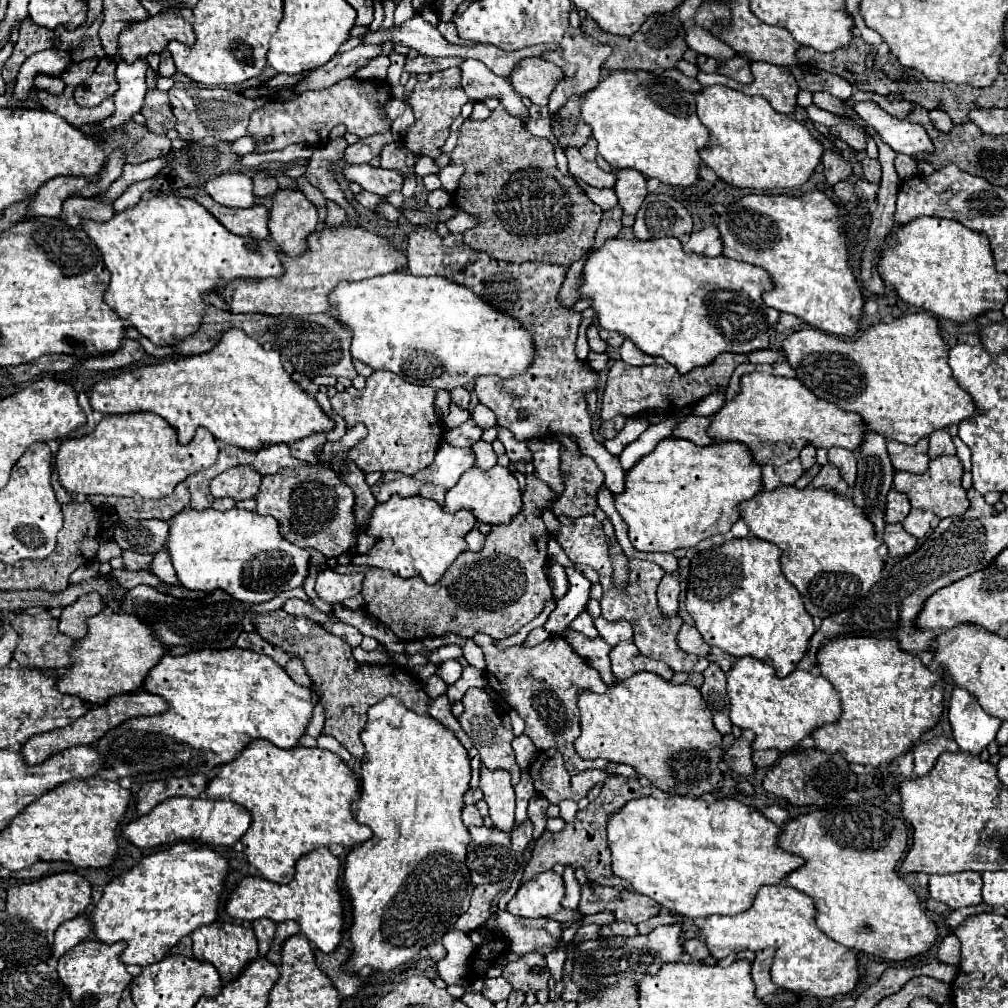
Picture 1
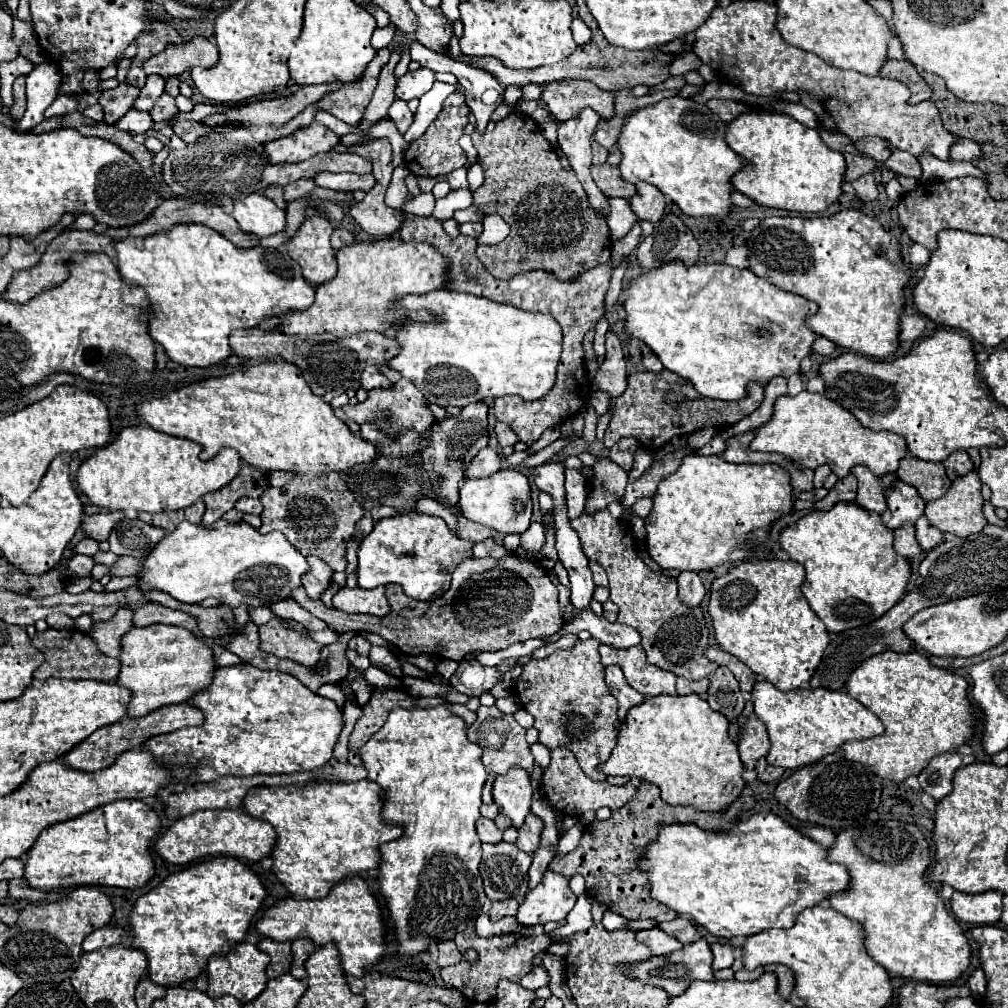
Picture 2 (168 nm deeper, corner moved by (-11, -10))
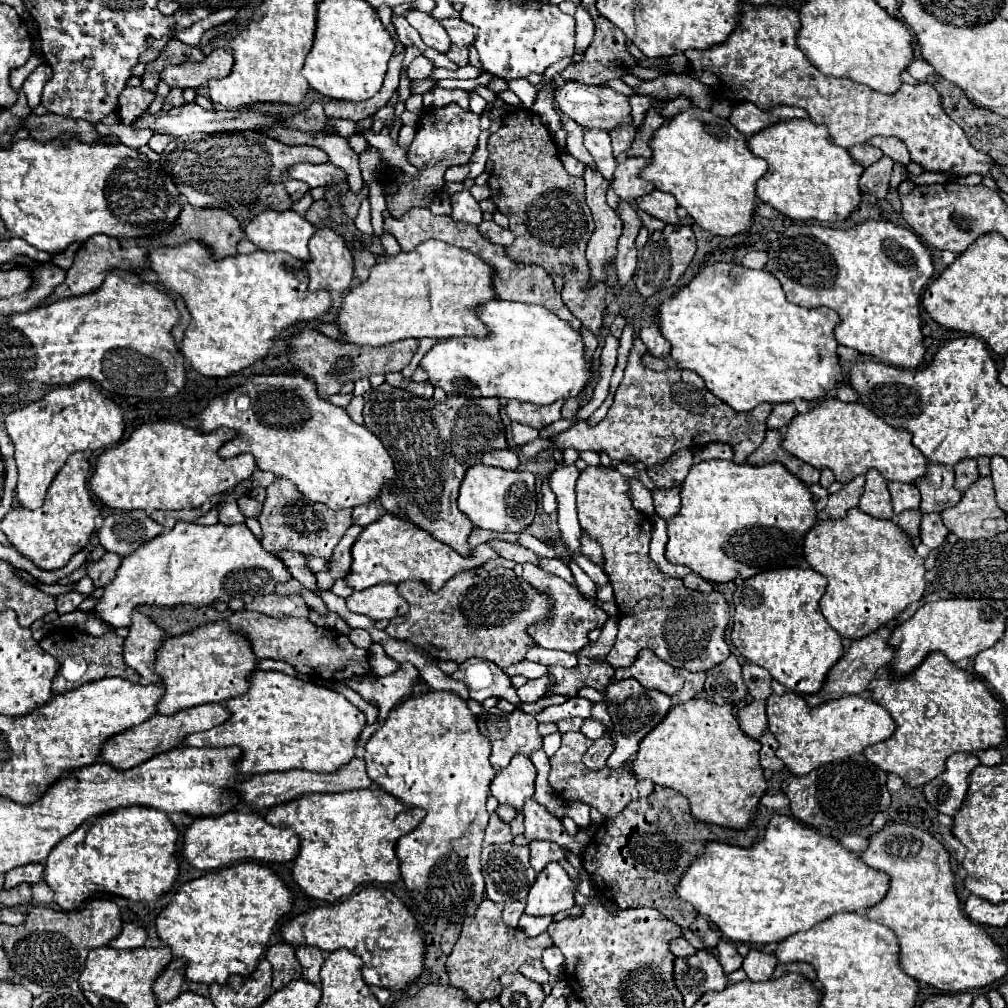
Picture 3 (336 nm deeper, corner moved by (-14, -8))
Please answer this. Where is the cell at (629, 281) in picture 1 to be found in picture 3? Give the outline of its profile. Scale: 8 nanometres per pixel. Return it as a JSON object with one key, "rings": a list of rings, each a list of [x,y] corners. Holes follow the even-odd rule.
{"rings":[[[714,263],[714,265],[706,267],[704,271],[700,271],[686,287],[682,287],[676,293],[676,297],[664,301],[660,305],[660,313],[658,313],[656,319],[660,323],[662,335],[672,345],[672,359],[678,363],[678,367],[690,369],[690,371],[698,373],[706,381],[706,387],[718,399],[722,399],[724,403],[728,403],[734,411],[752,411],[760,403],[790,403],[794,399],[818,401],[818,399],[824,399],[832,389],[836,389],[838,383],[842,383],[842,379],[844,379],[844,371],[842,371],[840,361],[838,361],[838,341],[834,337],[834,329],[836,329],[836,325],[840,325],[840,317],[832,309],[828,309],[828,307],[804,309],[800,305],[788,303],[788,299],[784,297],[780,281],[770,271],[756,271],[756,269],[748,269],[748,267],[734,265],[734,263]]]}

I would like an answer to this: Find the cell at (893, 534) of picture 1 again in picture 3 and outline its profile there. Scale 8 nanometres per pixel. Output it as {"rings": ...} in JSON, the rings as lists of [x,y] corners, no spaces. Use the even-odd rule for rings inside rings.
{"rings":[[[914,509],[902,511],[898,515],[898,525],[910,535],[914,547],[920,545],[920,519],[922,519],[922,513],[920,511],[914,511]]]}

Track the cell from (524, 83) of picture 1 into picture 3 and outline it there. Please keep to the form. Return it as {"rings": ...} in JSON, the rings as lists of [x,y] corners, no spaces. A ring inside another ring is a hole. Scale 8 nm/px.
{"rings":[[[576,81],[564,83],[556,89],[556,105],[560,107],[562,113],[566,113],[578,125],[588,127],[588,129],[596,127],[596,129],[612,131],[618,125],[632,123],[632,117],[630,117],[632,109],[630,109],[628,97],[622,95],[622,93],[616,93],[610,87],[602,87],[602,85],[580,85]]]}

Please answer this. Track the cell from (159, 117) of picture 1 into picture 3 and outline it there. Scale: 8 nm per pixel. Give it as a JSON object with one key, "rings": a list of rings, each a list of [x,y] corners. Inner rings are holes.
{"rings":[[[170,89],[168,97],[166,97],[166,103],[164,103],[164,109],[172,109],[172,107],[182,107],[186,105],[184,97],[182,97],[182,89]]]}

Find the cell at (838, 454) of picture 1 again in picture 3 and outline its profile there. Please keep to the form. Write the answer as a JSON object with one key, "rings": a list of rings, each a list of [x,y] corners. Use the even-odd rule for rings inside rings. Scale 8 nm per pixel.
{"rings":[[[878,471],[866,473],[866,487],[858,507],[876,519],[892,519],[894,511],[892,511],[888,481]]]}

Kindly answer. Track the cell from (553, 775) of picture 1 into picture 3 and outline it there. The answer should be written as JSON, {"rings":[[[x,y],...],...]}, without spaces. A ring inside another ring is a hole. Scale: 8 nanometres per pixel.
{"rings":[[[580,731],[578,733],[564,733],[562,735],[562,747],[550,757],[550,785],[554,791],[564,799],[564,801],[584,801],[590,807],[596,807],[604,817],[616,817],[622,813],[622,809],[640,797],[648,797],[654,791],[652,781],[640,781],[632,775],[632,767],[624,765],[622,769],[608,769],[602,767],[600,771],[592,771],[582,763],[582,755],[586,749],[592,745],[588,737],[584,737]]]}

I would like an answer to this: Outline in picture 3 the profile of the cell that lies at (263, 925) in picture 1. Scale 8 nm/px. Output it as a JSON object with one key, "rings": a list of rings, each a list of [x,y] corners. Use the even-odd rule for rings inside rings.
{"rings":[[[288,943],[270,945],[266,951],[266,959],[272,963],[274,969],[274,991],[280,991],[294,979],[302,977],[302,967],[294,955],[294,947]]]}

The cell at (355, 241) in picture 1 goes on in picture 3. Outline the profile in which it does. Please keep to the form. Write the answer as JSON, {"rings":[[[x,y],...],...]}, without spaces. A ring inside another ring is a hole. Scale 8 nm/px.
{"rings":[[[430,239],[412,253],[378,257],[368,281],[344,297],[338,329],[344,341],[356,345],[388,345],[422,337],[486,337],[488,327],[478,319],[476,309],[492,299],[498,299],[492,265],[466,249]]]}

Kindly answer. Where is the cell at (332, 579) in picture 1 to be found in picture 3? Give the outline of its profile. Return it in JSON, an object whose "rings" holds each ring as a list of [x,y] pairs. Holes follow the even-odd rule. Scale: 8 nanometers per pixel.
{"rings":[[[378,583],[364,591],[354,591],[346,605],[354,613],[362,613],[374,621],[392,619],[408,613],[408,601],[398,593],[396,583]]]}

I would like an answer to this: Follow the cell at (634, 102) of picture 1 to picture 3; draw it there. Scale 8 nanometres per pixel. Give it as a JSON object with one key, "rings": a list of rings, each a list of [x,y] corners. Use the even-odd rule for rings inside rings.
{"rings":[[[690,107],[688,111],[678,113],[674,119],[666,121],[650,141],[652,147],[652,163],[642,171],[642,177],[656,185],[658,191],[672,193],[680,207],[688,211],[688,215],[706,231],[720,237],[734,237],[748,231],[754,223],[756,211],[756,181],[766,173],[768,165],[762,157],[756,157],[746,143],[746,137],[728,121],[720,119],[712,111],[704,111],[698,107]]]}

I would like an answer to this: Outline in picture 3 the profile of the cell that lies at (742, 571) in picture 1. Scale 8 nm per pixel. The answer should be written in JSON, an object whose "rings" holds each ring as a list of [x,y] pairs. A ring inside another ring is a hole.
{"rings":[[[774,569],[756,577],[736,581],[732,643],[746,657],[770,671],[788,691],[802,695],[818,693],[828,671],[844,655],[842,637],[820,613],[820,599],[826,593],[826,577],[814,569]]]}

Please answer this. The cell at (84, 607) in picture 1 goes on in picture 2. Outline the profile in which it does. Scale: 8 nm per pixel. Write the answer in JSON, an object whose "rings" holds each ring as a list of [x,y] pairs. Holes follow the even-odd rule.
{"rings":[[[119,609],[109,621],[97,621],[87,631],[87,635],[95,641],[97,649],[109,657],[119,657],[119,639],[131,627],[131,611]]]}

